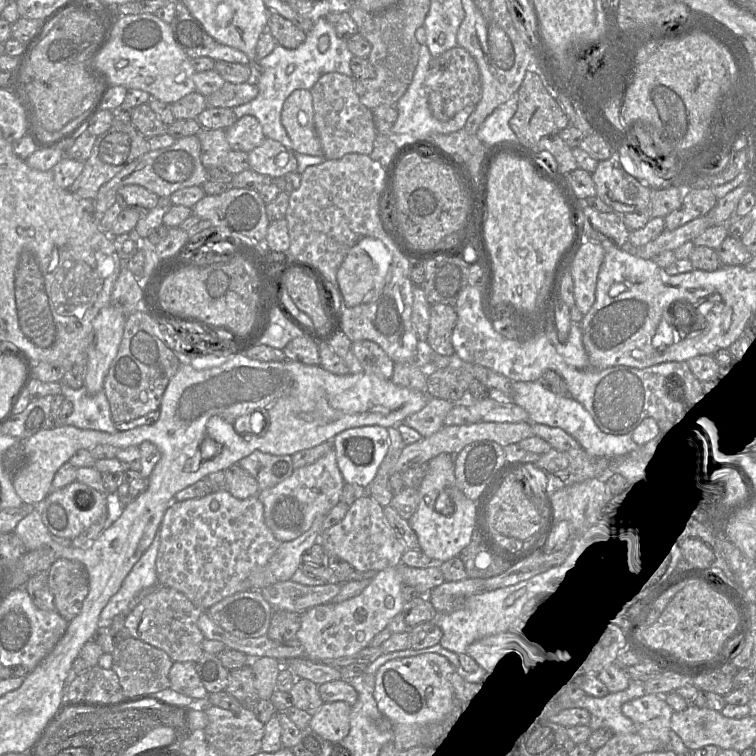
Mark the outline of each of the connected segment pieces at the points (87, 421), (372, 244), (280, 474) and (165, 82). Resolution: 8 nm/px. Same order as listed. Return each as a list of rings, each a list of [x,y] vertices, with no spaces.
[[[61,384],[61,394],[73,404],[73,411],[65,419],[60,419],[58,415],[58,421],[56,421],[55,425],[69,425],[79,429],[97,430],[107,433],[117,432],[116,424],[111,418],[110,405],[104,390],[90,395],[84,386],[79,389],[73,389],[66,384]]]
[[[365,237],[350,249],[337,272],[338,293],[342,295],[348,307],[370,302],[383,290],[392,255],[382,241]]]
[[[258,450],[236,464],[256,479],[259,491],[277,485],[294,471],[291,456],[276,456]]]
[[[151,13],[116,17],[94,68],[109,88],[121,85],[128,90],[140,89],[168,104],[196,91],[192,59],[174,41],[170,25]]]

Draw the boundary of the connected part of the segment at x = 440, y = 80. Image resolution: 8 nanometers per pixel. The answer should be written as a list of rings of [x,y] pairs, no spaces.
[[[456,46],[431,59],[425,79],[425,89],[431,114],[439,121],[448,121],[469,105],[481,99],[481,76],[475,59],[463,47]]]

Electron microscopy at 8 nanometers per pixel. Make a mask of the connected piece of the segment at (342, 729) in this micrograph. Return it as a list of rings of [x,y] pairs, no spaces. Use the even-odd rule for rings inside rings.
[[[344,701],[323,702],[311,716],[309,727],[324,739],[339,744],[350,729],[351,706]]]

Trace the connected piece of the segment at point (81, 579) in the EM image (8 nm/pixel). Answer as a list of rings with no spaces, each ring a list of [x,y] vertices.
[[[59,558],[47,575],[56,611],[70,622],[79,614],[88,595],[88,574],[81,563]]]

